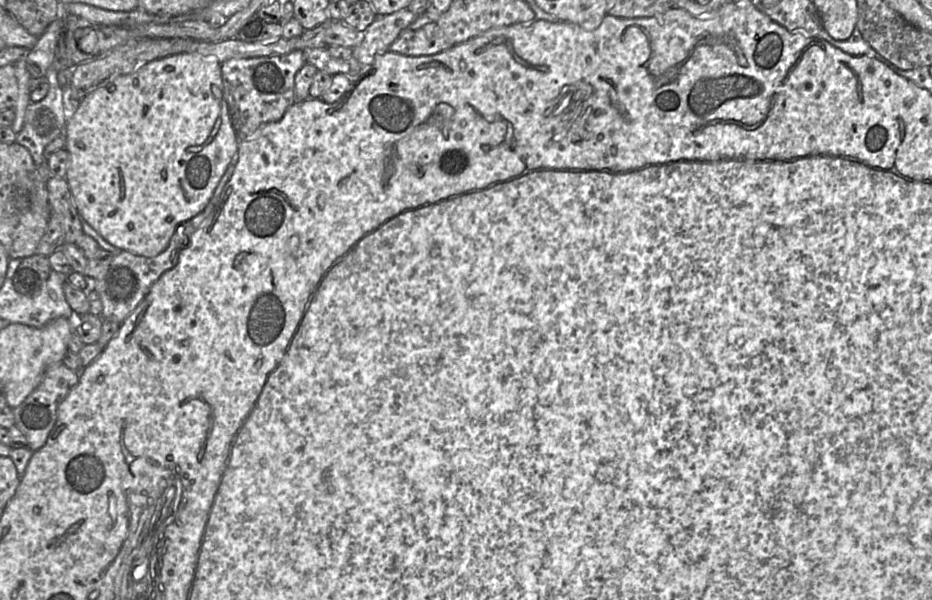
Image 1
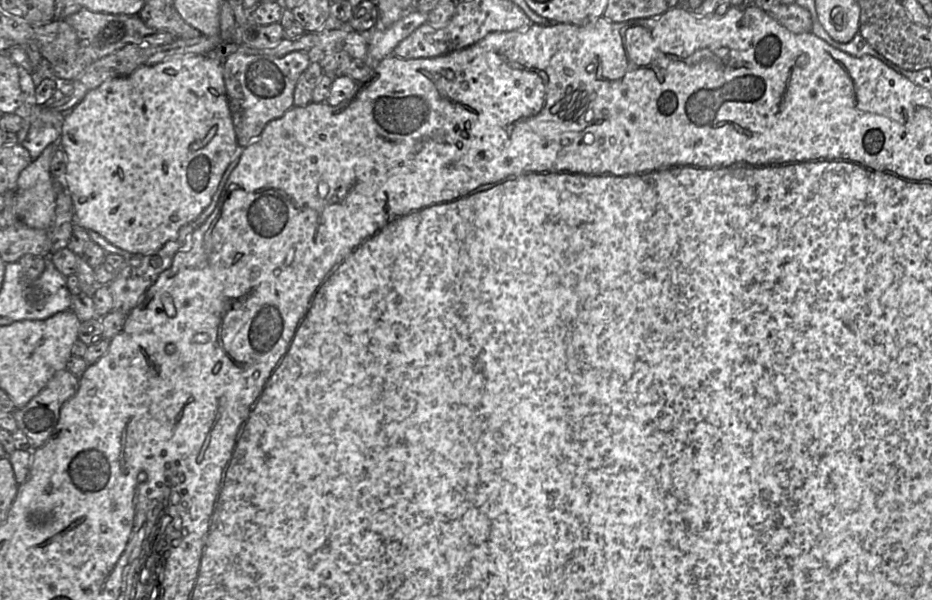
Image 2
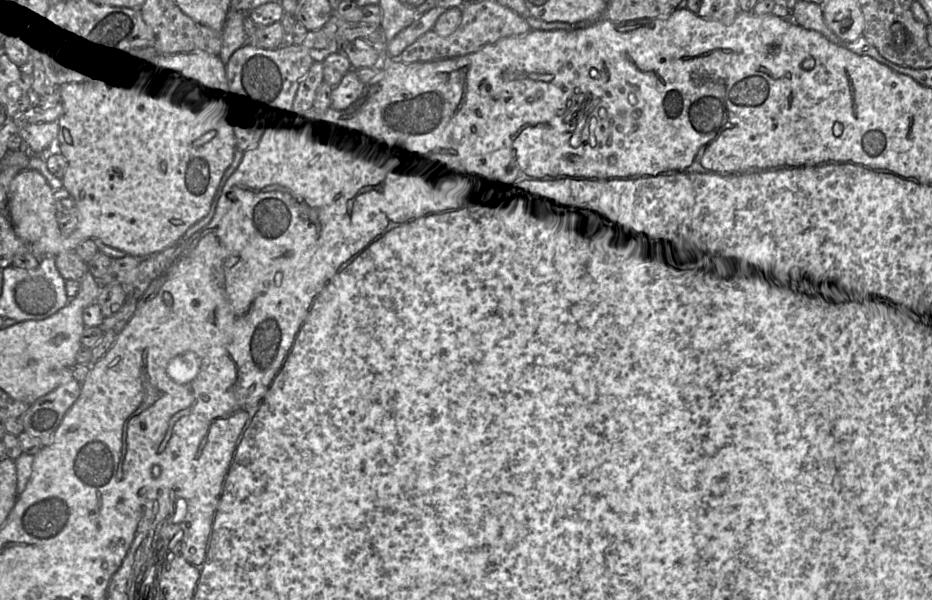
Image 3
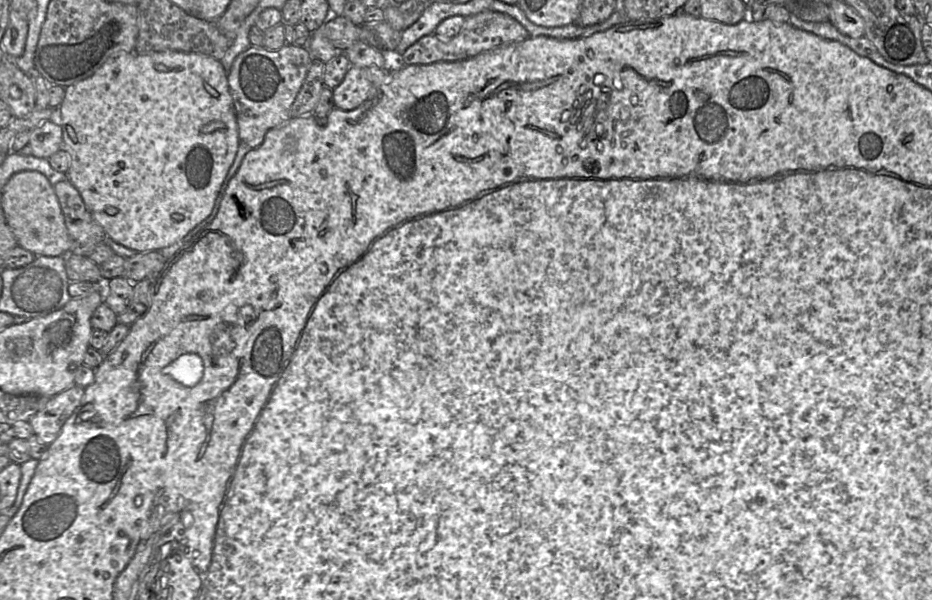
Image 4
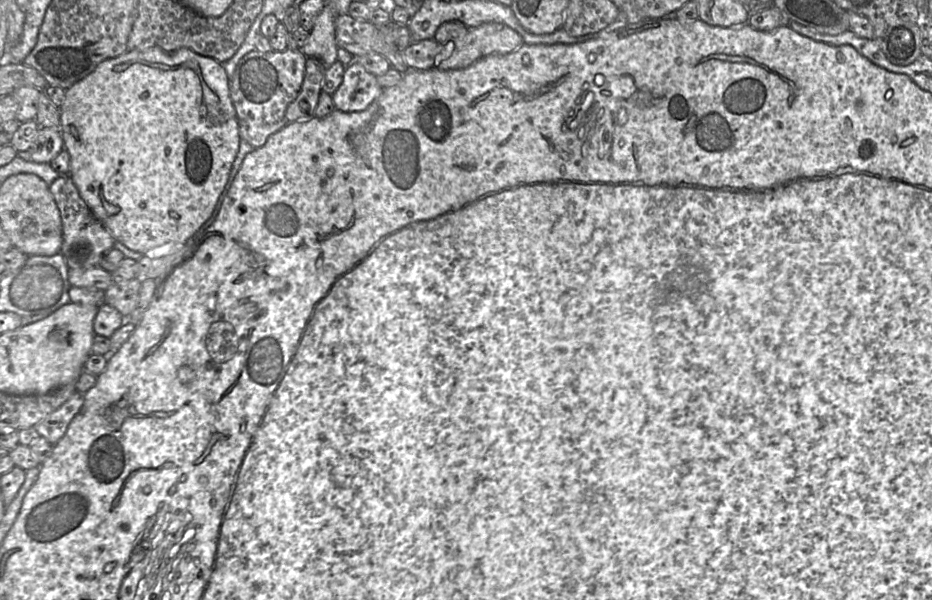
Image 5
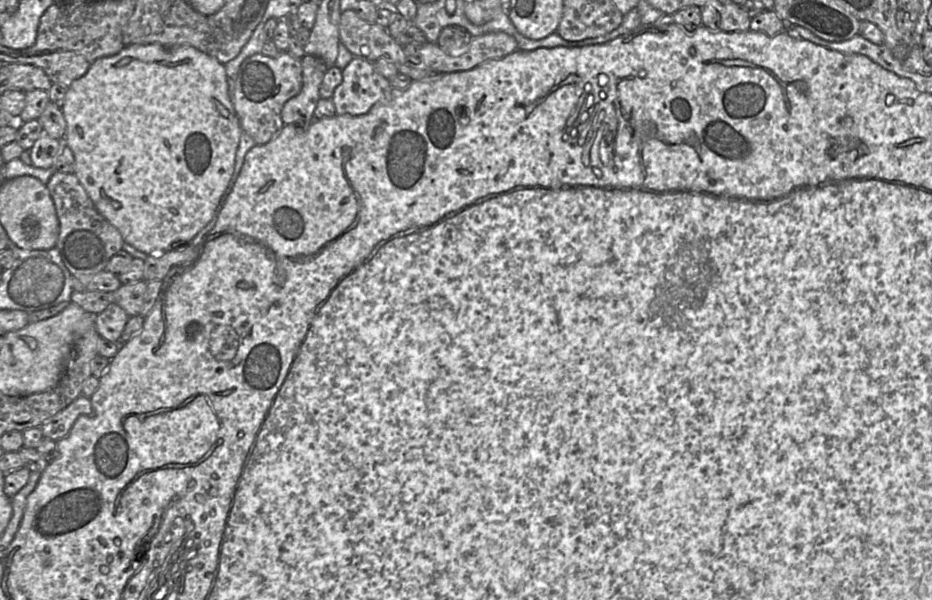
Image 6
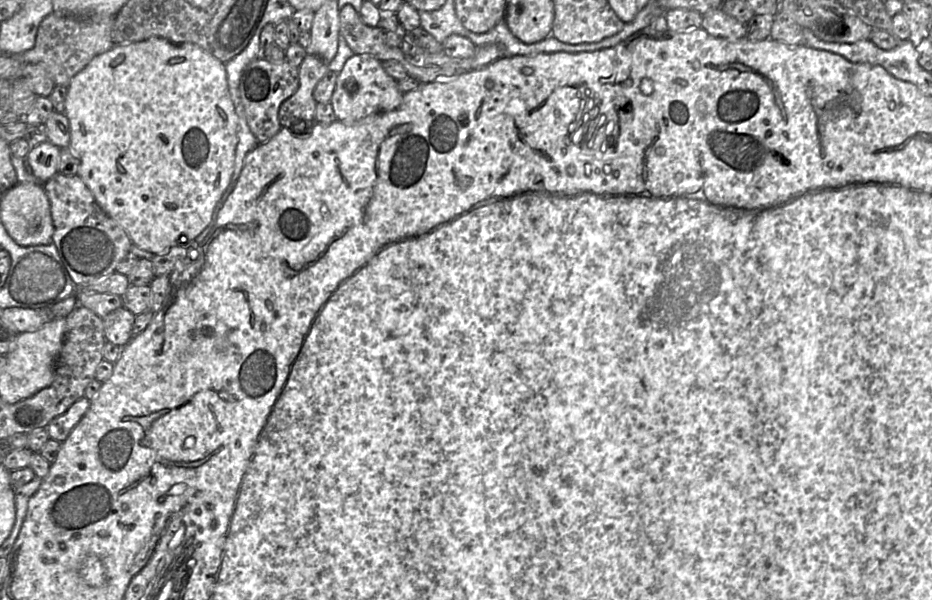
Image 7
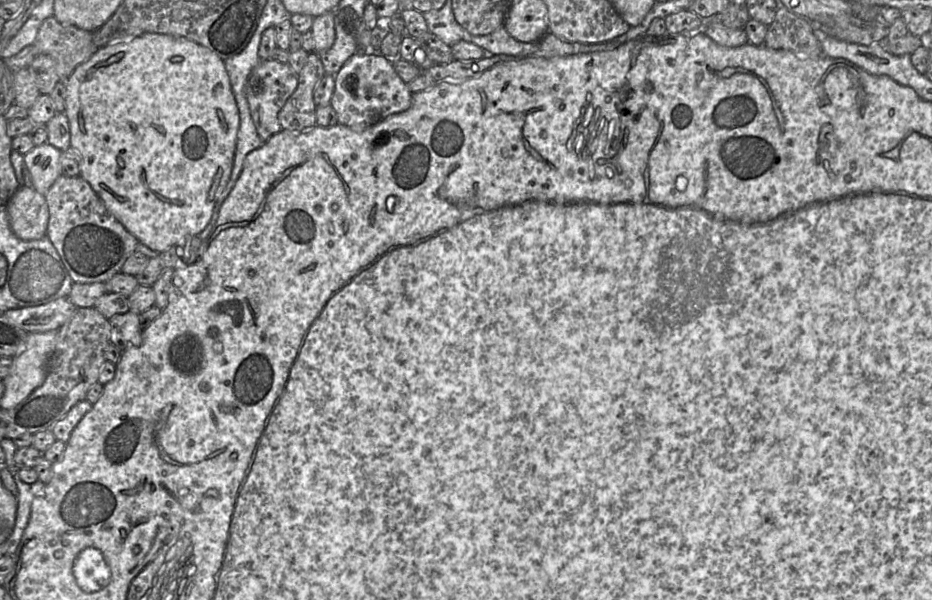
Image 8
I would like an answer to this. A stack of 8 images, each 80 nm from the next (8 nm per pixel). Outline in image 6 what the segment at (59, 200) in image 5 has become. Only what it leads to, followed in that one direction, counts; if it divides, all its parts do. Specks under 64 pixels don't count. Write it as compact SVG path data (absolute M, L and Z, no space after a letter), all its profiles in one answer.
M55 171L46 187L59 220L59 236L55 247L71 276L77 278L106 270L110 258L122 250L124 240L120 232L98 211L74 173Z

